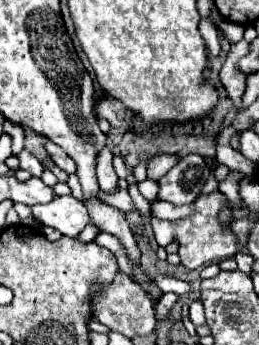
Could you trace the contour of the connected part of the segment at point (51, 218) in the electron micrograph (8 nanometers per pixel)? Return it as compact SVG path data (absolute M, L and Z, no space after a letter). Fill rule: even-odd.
M59 196L49 204L31 206L31 212L43 226L51 226L71 238L77 236L89 222L85 204L73 196Z

